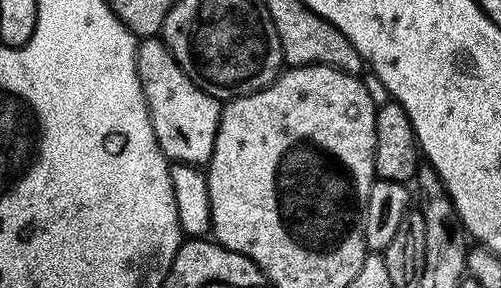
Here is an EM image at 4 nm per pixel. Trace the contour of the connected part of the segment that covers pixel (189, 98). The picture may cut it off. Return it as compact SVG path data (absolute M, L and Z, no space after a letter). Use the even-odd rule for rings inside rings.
M155 36L138 43L135 70L139 74L143 101L147 103L147 114L160 150L176 163L206 167L215 151L221 113L218 100L211 95L214 93L194 82L177 64L167 43Z

